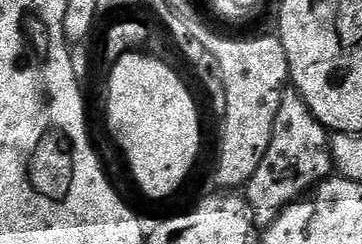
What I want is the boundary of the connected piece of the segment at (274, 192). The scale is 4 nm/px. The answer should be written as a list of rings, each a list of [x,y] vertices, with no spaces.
[[[284,92],[278,115],[274,115],[270,147],[266,147],[258,171],[254,171],[246,186],[246,200],[252,208],[253,222],[260,227],[272,225],[286,206],[300,200],[320,182],[329,180],[333,169],[329,130],[313,115],[310,107],[306,107],[299,93]]]

